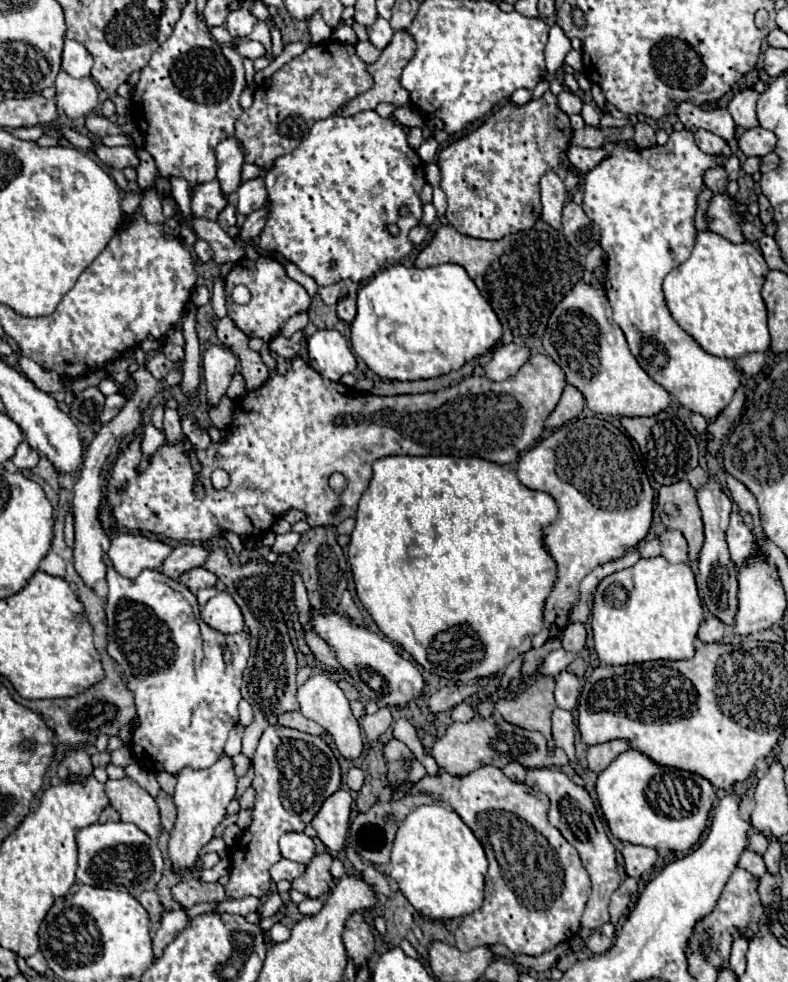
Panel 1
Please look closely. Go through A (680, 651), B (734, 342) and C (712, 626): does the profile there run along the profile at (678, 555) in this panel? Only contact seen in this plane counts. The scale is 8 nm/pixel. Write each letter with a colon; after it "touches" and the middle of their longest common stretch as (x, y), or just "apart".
A: touches (672, 562)
B: apart
C: apart

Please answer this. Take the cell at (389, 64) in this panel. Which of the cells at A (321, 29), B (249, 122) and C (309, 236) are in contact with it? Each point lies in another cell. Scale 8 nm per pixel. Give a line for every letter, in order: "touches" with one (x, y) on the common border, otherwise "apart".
A: apart
B: touches (364, 92)
C: touches (355, 113)

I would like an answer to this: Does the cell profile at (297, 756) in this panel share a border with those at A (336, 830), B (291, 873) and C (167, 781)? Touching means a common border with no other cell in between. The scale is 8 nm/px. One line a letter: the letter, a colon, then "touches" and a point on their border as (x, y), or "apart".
A: touches (323, 803)
B: touches (271, 866)
C: apart

